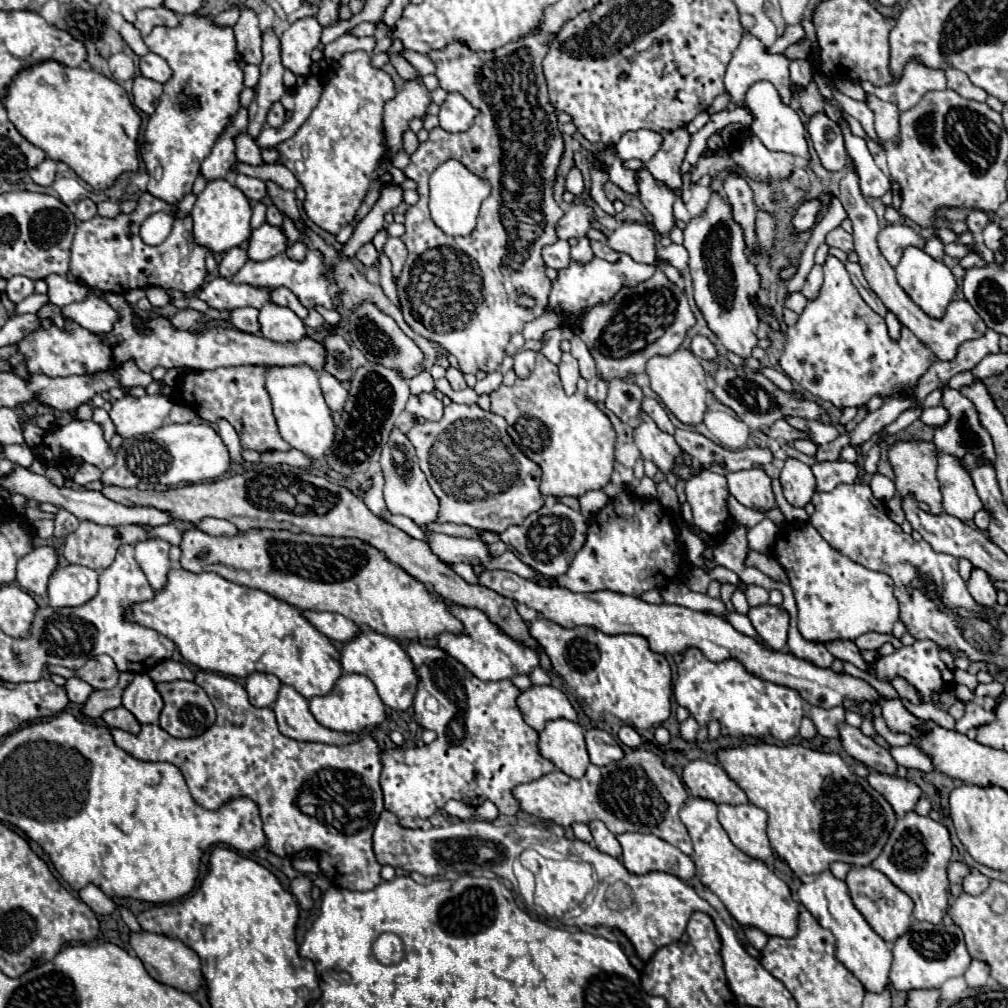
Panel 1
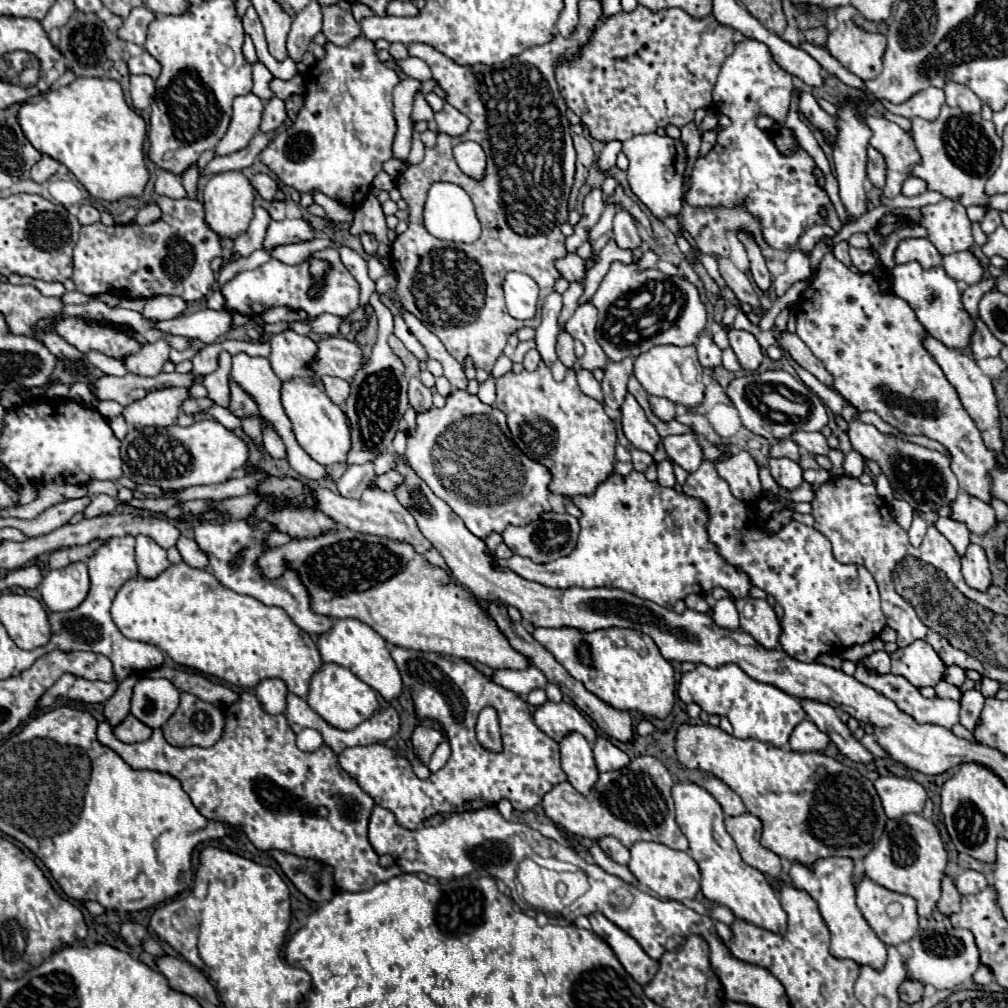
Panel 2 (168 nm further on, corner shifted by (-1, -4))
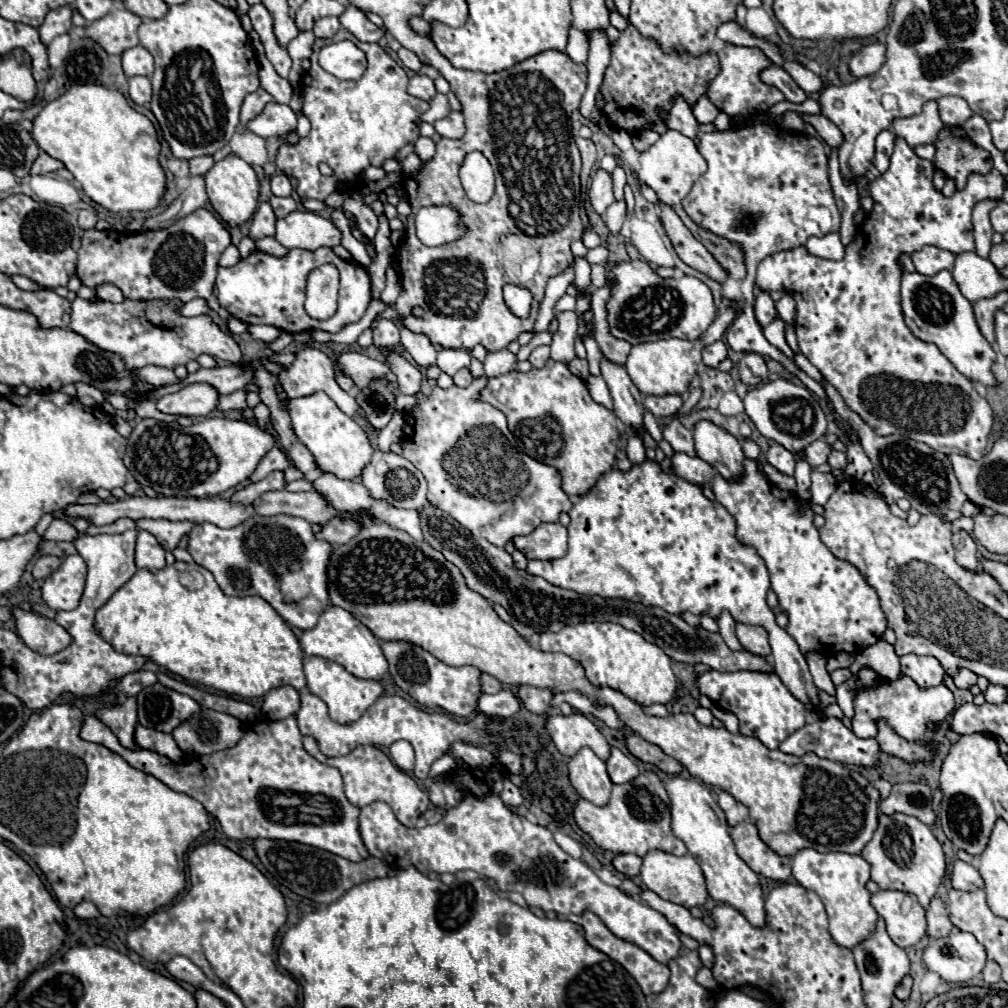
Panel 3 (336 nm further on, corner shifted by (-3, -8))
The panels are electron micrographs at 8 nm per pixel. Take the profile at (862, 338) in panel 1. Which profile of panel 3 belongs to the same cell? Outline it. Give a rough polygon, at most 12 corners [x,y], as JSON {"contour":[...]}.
{"contour":[[898,136],[840,262],[766,256],[796,300],[800,352],[880,436],[980,460],[992,408],[912,334],[898,256],[974,250]]}

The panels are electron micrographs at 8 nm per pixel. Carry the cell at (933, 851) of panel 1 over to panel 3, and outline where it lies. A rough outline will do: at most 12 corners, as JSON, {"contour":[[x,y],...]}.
{"contour":[[880,814],[860,856],[880,888],[924,908],[946,872],[942,844],[908,814]]}

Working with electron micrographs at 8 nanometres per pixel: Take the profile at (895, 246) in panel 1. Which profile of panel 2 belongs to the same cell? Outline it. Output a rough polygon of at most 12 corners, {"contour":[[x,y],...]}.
{"contour":[[926,238],[902,240],[898,264],[938,268],[942,254]]}

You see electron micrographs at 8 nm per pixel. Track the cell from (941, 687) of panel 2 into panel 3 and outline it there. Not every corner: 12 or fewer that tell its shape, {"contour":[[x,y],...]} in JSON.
{"contour":[[882,680],[854,698],[852,732],[874,738],[886,718],[906,740],[954,710],[944,684]]}

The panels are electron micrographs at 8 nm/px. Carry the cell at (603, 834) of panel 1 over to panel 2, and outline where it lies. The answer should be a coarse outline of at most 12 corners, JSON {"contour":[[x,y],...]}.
{"contour":[[606,836],[598,844],[618,864],[630,862],[630,850]]}

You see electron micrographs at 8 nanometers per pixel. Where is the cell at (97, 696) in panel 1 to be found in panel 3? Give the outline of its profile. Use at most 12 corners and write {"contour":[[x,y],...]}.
{"contour":[[136,698],[98,710],[96,716],[118,736],[122,746],[136,748]]}

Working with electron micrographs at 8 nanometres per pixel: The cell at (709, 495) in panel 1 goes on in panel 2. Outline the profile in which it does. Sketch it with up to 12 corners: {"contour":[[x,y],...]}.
{"contour":[[704,460],[684,482],[718,552],[782,606],[782,650],[866,644],[870,572],[790,520],[768,532]]}

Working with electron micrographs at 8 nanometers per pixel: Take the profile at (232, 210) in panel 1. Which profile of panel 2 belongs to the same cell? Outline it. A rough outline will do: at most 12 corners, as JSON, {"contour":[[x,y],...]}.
{"contour":[[240,170],[204,192],[208,226],[236,238],[252,220],[254,188]]}

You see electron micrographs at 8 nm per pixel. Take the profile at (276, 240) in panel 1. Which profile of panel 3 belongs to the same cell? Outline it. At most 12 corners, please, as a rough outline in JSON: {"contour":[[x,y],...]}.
{"contour":[[292,212],[276,222],[288,250],[340,244],[338,228],[314,214]]}

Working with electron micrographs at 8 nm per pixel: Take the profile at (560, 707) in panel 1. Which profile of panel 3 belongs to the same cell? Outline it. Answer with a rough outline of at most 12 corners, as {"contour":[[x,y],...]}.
{"contour":[[580,712],[550,714],[548,736],[564,756],[588,746],[602,760],[610,746]]}

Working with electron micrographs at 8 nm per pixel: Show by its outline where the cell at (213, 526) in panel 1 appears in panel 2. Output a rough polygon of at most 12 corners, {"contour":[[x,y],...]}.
{"contour":[[279,531],[270,533],[266,545],[276,548],[293,538]]}

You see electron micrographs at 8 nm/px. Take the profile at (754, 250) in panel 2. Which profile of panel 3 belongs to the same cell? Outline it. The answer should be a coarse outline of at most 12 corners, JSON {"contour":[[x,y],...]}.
{"contour":[[766,290],[756,296],[754,312],[760,326],[776,318],[774,300]]}

